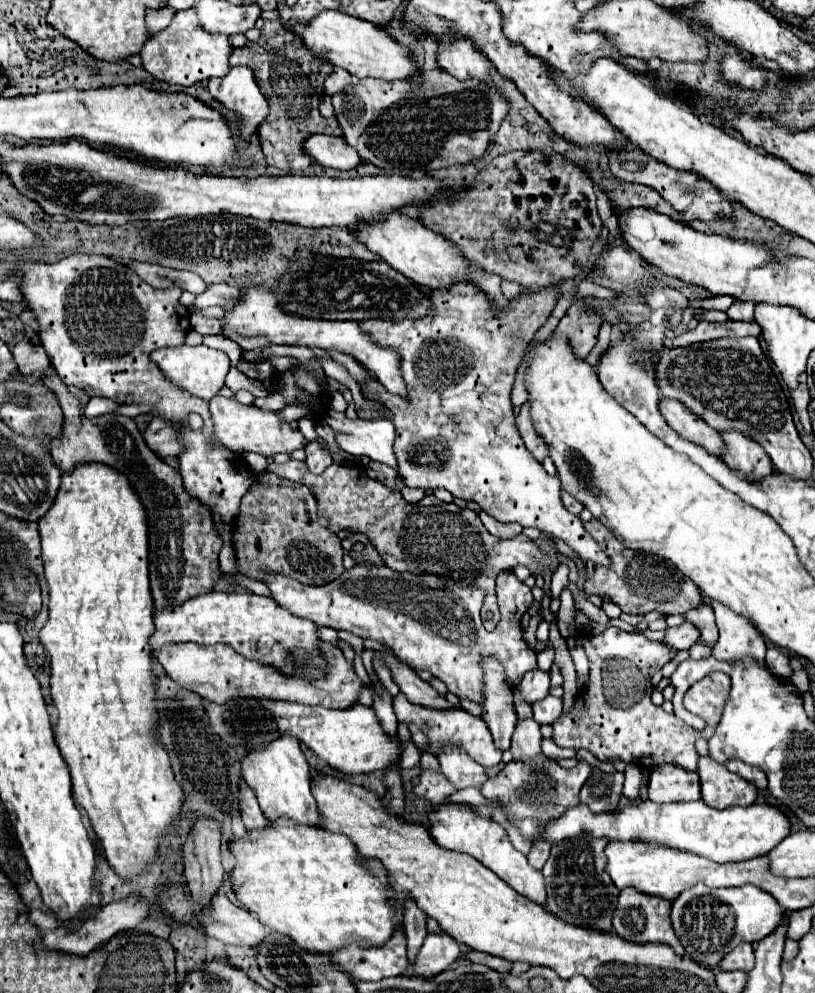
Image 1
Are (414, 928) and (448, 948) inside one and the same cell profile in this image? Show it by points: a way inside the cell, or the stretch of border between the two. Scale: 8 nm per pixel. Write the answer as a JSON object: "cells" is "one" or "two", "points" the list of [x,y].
{"cells":"two","points":[[409,964],[414,964],[416,962],[418,953],[420,952],[420,949],[422,948],[423,942],[425,941],[425,938],[427,937],[428,933]]}

